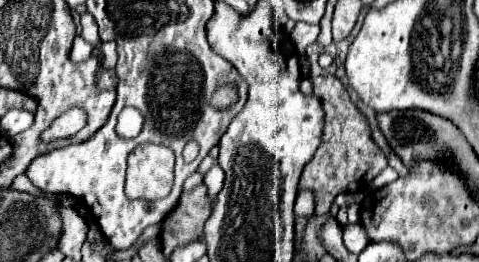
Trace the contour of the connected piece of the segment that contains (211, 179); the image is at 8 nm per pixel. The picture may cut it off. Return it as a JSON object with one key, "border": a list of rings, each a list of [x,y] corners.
{"border":[[[212,165],[212,169],[204,175],[204,185],[208,187],[208,195],[212,199],[216,199],[218,191],[222,189],[222,181],[224,181],[224,171],[220,169],[220,165]]]}

